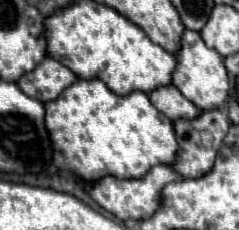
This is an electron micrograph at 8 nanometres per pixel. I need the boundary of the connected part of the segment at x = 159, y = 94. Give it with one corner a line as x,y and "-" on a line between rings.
162,85
156,87
150,95
152,105
162,111
168,119
192,119
200,113
200,109
196,109
194,103
190,103
174,85

